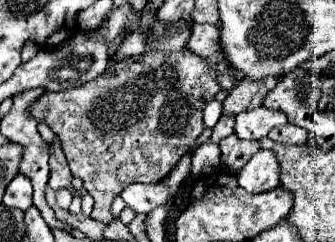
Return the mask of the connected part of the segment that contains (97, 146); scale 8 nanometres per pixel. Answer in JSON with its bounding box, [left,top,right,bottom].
[29,49,221,225]

